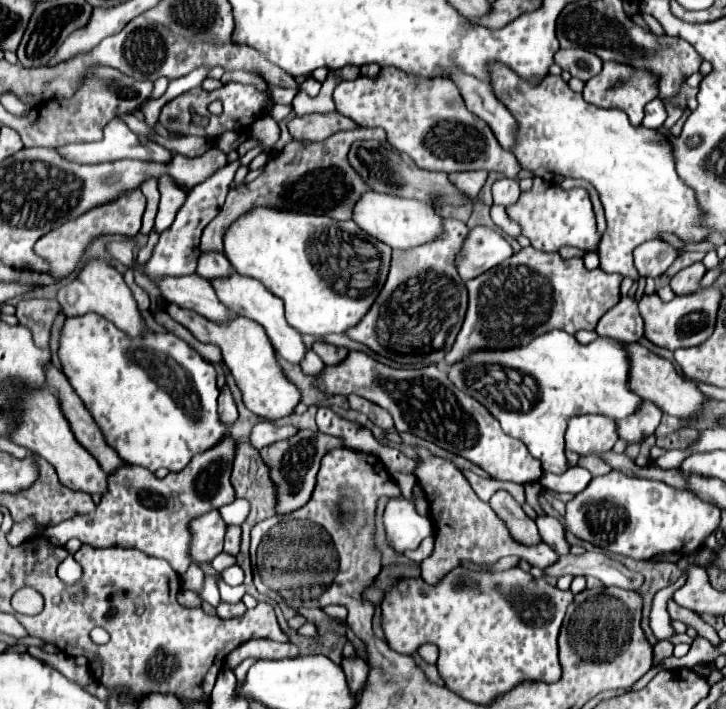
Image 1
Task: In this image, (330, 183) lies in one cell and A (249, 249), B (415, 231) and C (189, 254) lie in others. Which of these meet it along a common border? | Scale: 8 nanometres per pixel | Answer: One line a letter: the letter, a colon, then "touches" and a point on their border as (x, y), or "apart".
A: touches (279, 210)
B: touches (358, 201)
C: touches (210, 221)

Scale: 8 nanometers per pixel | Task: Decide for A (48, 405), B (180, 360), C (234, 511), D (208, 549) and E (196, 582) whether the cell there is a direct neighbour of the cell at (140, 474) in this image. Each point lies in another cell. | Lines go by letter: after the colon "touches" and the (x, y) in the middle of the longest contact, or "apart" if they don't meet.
A: touches (107, 487)
B: touches (198, 454)
C: touches (226, 504)
D: touches (191, 536)
E: touches (195, 566)

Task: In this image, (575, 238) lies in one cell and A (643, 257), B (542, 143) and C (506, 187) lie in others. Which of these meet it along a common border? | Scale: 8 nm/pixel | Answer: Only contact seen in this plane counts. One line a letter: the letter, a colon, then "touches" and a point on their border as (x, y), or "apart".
A: apart
B: touches (546, 180)
C: touches (515, 202)

